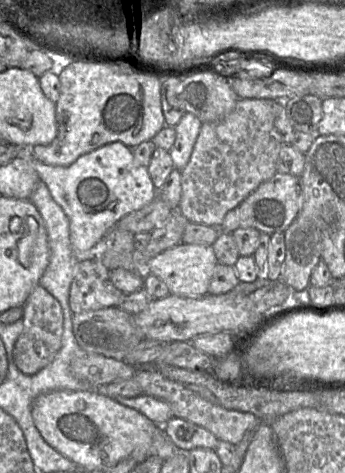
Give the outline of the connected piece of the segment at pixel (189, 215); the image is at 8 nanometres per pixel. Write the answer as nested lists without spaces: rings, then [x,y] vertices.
[[[239,99],[236,103],[234,110],[228,115],[226,115],[223,119],[202,123],[190,160],[184,167],[184,169],[181,171],[182,194],[177,210],[189,222],[207,226],[221,227],[226,214],[230,210],[234,209],[241,202],[243,202],[254,190],[258,188],[261,183],[269,180],[277,173],[276,163],[279,157],[279,152],[281,150],[282,145],[285,144],[281,143],[281,138],[274,126],[274,104],[275,100],[273,99]]]

